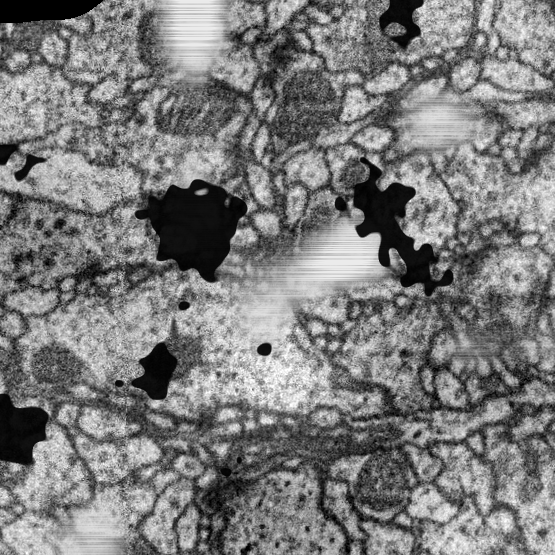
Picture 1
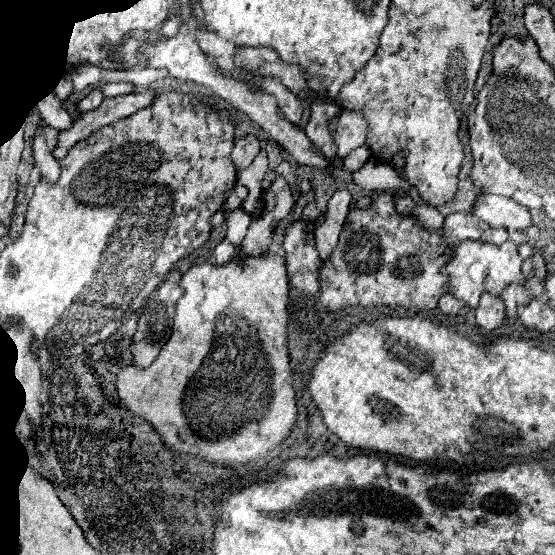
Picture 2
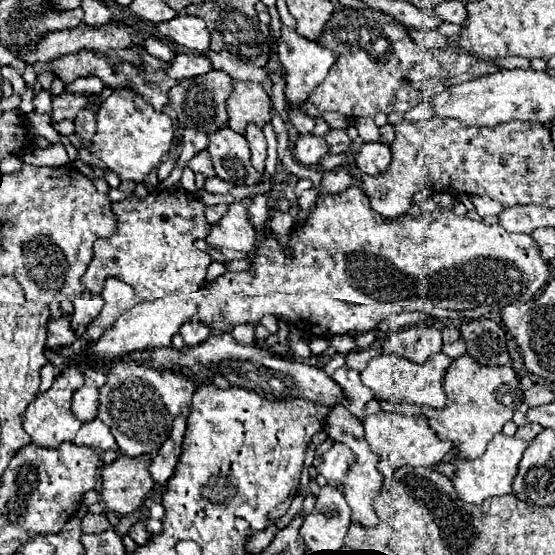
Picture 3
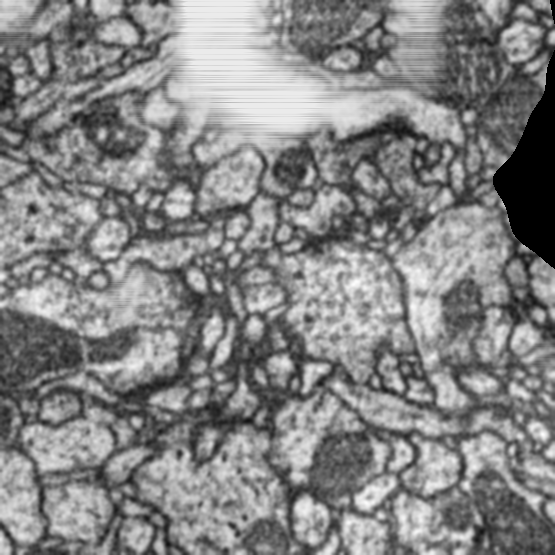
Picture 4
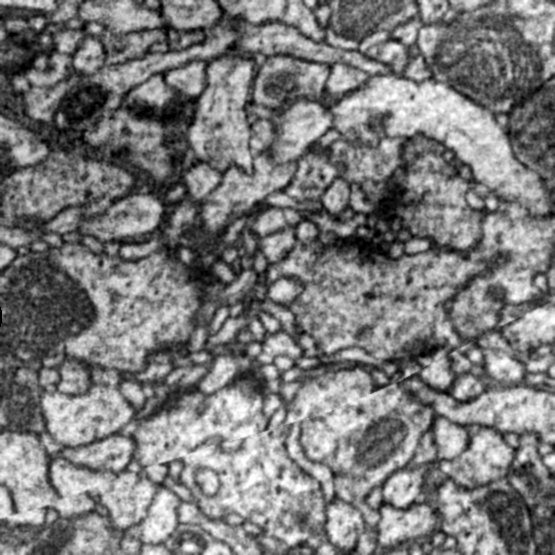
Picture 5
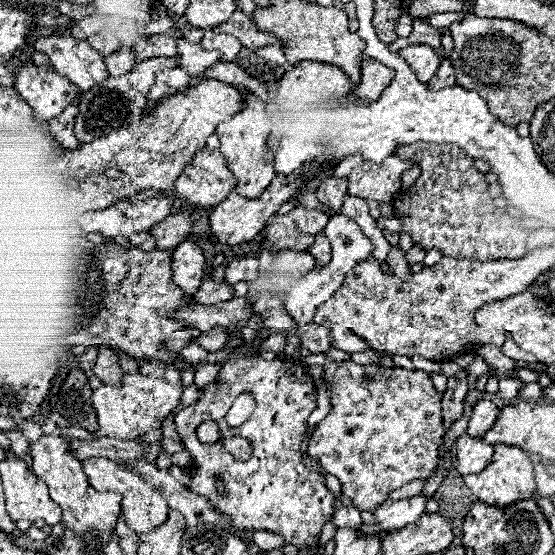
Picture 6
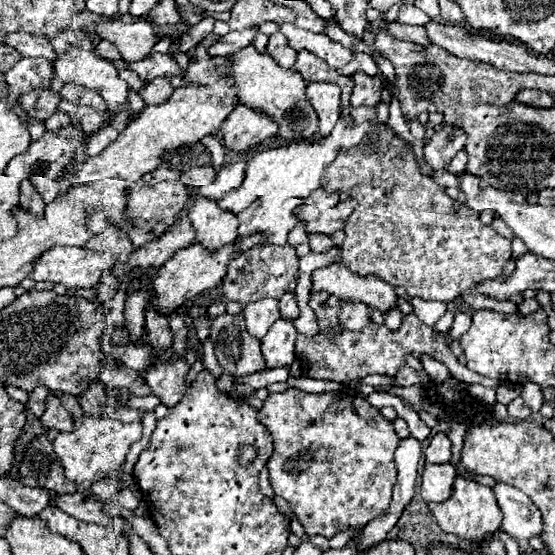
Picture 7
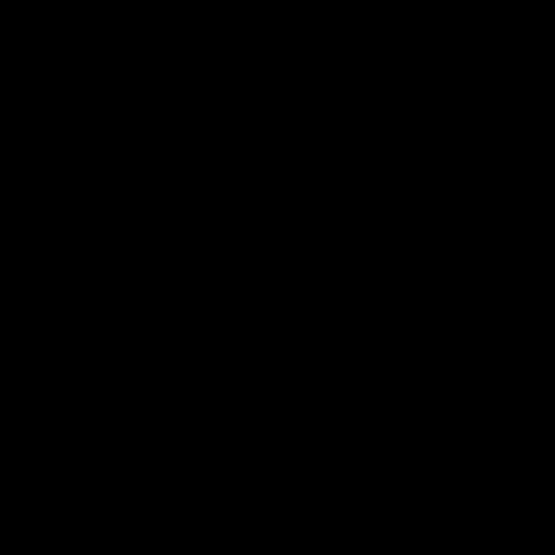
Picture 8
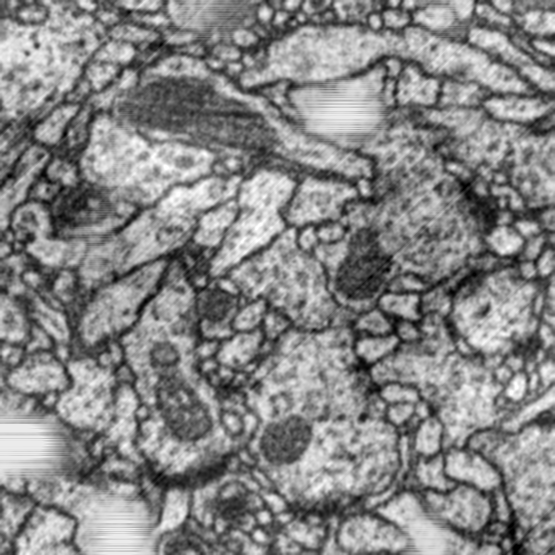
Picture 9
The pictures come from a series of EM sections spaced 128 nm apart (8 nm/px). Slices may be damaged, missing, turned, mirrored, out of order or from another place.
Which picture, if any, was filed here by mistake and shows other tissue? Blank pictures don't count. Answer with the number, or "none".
2

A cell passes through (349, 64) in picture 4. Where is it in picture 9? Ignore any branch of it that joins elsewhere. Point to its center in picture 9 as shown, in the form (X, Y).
(414, 89)

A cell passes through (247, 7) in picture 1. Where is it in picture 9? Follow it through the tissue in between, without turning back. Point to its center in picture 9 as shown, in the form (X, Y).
(153, 0)

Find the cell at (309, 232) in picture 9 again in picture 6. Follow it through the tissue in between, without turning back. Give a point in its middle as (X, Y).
(332, 192)

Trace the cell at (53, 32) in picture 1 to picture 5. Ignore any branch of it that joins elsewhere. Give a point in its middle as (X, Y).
(66, 42)

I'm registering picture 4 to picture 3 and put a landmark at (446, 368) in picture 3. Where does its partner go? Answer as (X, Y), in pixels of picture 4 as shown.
(33, 436)

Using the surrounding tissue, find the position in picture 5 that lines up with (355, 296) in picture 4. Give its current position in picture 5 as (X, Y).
(383, 286)

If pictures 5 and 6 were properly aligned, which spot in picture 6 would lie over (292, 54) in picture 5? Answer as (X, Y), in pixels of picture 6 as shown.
(321, 53)

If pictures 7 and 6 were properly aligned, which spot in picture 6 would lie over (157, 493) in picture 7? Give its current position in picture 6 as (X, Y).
(196, 451)

